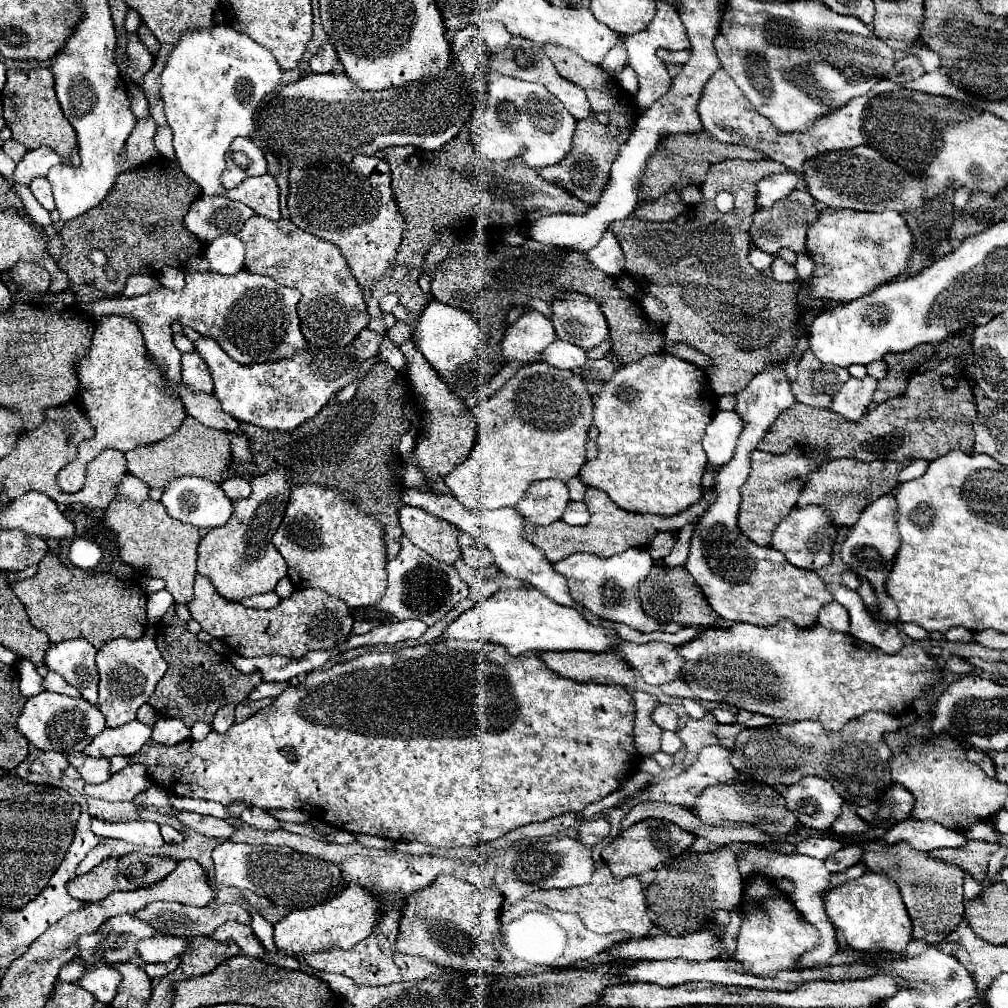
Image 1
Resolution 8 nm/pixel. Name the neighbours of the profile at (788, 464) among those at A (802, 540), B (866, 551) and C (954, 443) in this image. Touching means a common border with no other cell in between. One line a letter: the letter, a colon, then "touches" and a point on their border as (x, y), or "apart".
A: touches (779, 522)
B: apart
C: touches (788, 449)

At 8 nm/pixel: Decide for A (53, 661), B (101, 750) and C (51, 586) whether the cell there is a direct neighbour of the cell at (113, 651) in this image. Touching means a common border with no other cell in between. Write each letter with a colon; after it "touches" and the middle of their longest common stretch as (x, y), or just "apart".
A: touches (98, 676)
B: touches (121, 725)
C: touches (118, 637)

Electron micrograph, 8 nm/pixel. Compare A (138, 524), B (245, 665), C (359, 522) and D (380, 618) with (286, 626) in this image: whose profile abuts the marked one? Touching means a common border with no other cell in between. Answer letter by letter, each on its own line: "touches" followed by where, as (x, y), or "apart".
A: touches (193, 588)
B: touches (278, 654)
C: touches (326, 592)
D: touches (350, 614)

